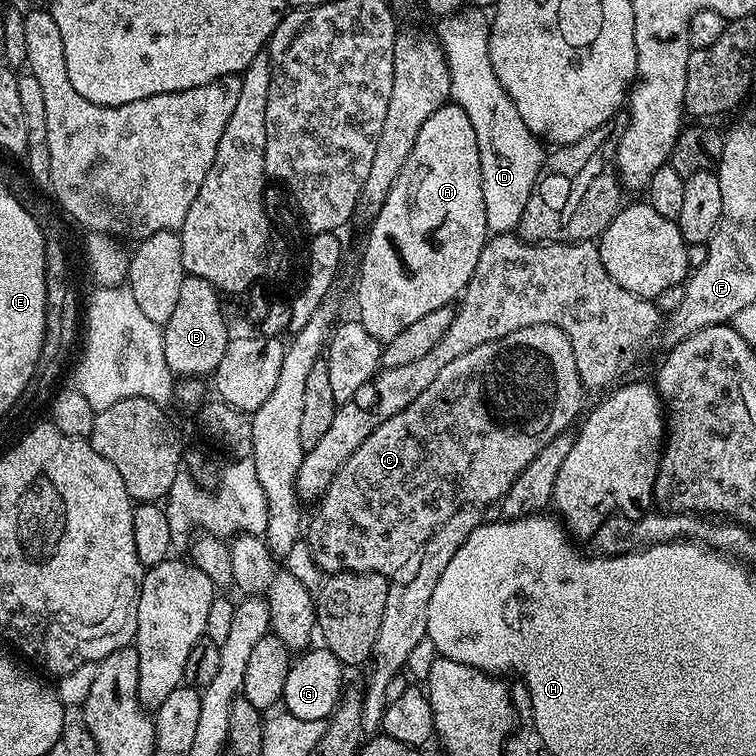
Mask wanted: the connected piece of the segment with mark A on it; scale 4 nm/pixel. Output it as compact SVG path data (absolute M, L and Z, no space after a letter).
M446 102L441 108L434 110L434 114L430 114L430 118L426 118L422 130L418 130L418 138L414 141L414 150L410 150L410 158L406 158L406 166L402 166L402 174L398 174L390 194L386 194L386 202L382 206L382 210L378 210L378 214L372 219L367 232L368 241L364 244L364 257L360 260L360 277L356 280L356 308L360 311L358 313L360 324L366 326L366 331L374 334L376 340L390 341L396 335L402 334L402 330L406 330L406 326L418 322L418 318L423 318L434 310L447 308L453 302L459 301L464 287L468 285L474 274L474 266L478 266L478 258L482 254L484 243L490 238L486 226L486 202L482 194L478 138L474 138L474 126L470 126L470 118L466 118L466 110L462 110L462 106Z

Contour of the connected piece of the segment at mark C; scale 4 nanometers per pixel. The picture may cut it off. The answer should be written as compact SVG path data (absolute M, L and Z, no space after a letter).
M549 324L526 326L497 340L486 342L482 346L474 346L474 350L466 350L466 354L458 354L454 362L446 362L446 366L442 366L438 378L434 378L434 382L430 382L430 386L426 386L426 390L422 390L422 394L418 394L418 398L414 398L414 402L410 402L406 410L394 414L394 418L386 418L386 422L382 422L382 426L378 426L378 430L374 430L370 438L366 438L366 442L362 442L362 446L358 446L358 450L354 450L354 454L350 454L350 458L336 471L330 486L315 505L317 508L312 521L309 524L307 521L306 524L306 543L312 551L313 562L324 574L376 572L379 576L391 578L398 570L408 568L416 559L420 547L450 518L454 518L454 514L469 506L492 503L495 505L503 500L512 483L518 478L518 474L522 474L522 470L530 466L530 462L542 451L546 442L571 429L568 427L571 426L572 419L576 415L577 417L581 415L580 403L583 402L584 395L586 389L580 382L578 362L574 362L574 346L570 338L566 338L566 334L558 330L558 326Z

